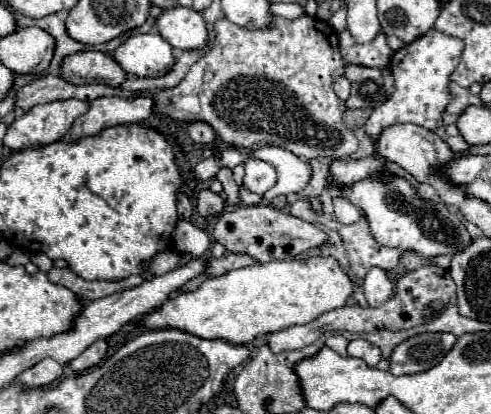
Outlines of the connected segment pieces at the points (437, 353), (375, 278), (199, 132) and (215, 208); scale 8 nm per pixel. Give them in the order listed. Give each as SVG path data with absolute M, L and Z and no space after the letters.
M421 333L399 343L389 357L389 371L393 375L415 375L429 371L455 345L453 333Z
M373 267L363 279L363 291L371 307L383 305L393 295L393 283L383 269Z
M189 123L189 137L195 141L195 143L199 143L199 145L203 145L203 147L213 147L213 143L215 143L215 139L217 139L217 135L215 135L215 131L209 127L209 125L205 125L205 123Z
M201 191L199 193L199 199L197 199L197 211L203 215L203 217L213 217L213 215L219 215L223 211L225 203L219 195L211 193L211 191Z

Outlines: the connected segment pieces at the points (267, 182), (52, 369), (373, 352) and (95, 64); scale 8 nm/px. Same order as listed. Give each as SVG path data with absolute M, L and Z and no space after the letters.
M249 159L245 163L245 187L251 189L257 195L267 193L277 183L277 171L273 165L261 161L261 159Z
M43 359L37 365L33 365L27 371L23 371L17 379L23 385L29 385L29 387L43 387L43 385L53 383L61 375L61 371L63 371L63 367L57 361Z
M353 339L349 341L349 347L347 347L347 353L351 357L359 357L363 359L369 367L375 367L381 359L381 351L377 349L377 345L365 341L365 339Z
M83 51L67 57L61 65L63 79L69 83L105 83L109 87L121 87L125 81L125 71L111 55L101 51Z

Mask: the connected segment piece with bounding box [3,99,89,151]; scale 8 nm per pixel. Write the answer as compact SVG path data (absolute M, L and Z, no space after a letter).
M67 99L67 101L53 101L53 103L45 103L45 105L35 105L21 119L15 119L9 125L9 129L3 137L3 143L5 143L5 147L9 147L13 151L21 151L21 149L31 149L31 147L51 145L53 141L61 141L69 133L73 121L79 115L83 115L87 109L89 109L89 103L79 101L79 99Z

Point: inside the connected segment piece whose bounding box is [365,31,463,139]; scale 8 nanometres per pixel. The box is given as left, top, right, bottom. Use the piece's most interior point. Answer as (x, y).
(421, 70)

